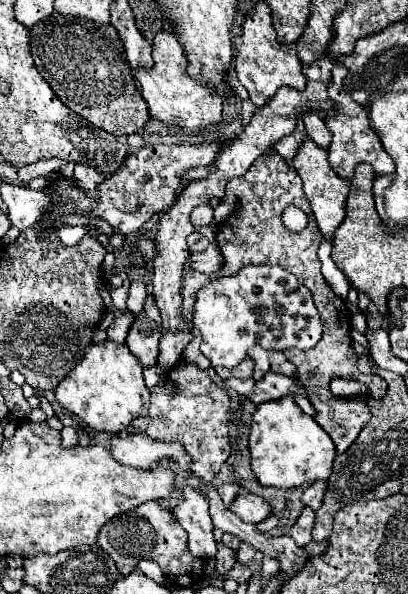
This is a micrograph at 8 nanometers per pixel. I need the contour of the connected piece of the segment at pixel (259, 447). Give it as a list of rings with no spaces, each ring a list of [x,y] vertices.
[[[291,395],[261,403],[253,413],[249,433],[251,469],[259,483],[265,487],[291,489],[313,481],[327,481],[333,461],[337,457],[331,437],[317,425],[317,421],[305,415]]]

